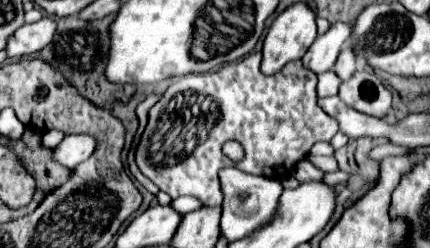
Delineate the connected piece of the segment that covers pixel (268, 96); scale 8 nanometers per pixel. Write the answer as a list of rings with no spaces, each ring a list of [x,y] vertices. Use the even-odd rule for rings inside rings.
[[[250,53],[236,63],[228,63],[210,73],[186,75],[172,83],[162,99],[150,109],[148,127],[140,139],[136,151],[136,163],[142,173],[152,179],[164,193],[172,199],[182,195],[198,197],[204,205],[222,205],[222,187],[218,171],[224,167],[236,167],[240,171],[264,177],[288,177],[294,173],[300,159],[304,159],[316,141],[330,141],[338,133],[338,121],[326,115],[318,107],[316,97],[316,83],[318,75],[308,71],[302,61],[292,61],[284,65],[282,71],[274,75],[264,75],[260,71],[262,53]],[[226,141],[238,141],[244,147],[244,159],[232,161],[222,153],[222,145]]]

